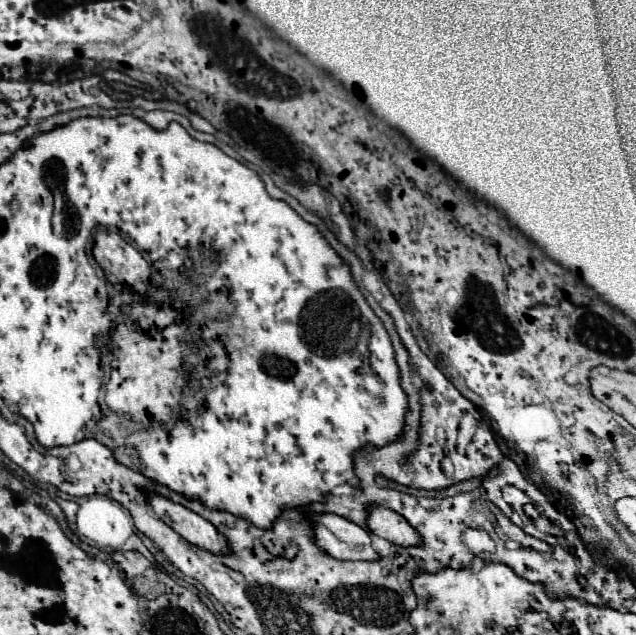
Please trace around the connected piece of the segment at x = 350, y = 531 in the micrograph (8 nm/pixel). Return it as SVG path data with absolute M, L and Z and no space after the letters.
M323 514L313 518L317 546L339 560L379 560L379 552L373 548L371 532L357 526L355 522Z

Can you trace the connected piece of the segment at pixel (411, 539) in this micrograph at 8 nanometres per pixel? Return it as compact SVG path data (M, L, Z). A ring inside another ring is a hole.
M373 506L369 518L369 530L375 536L381 536L389 542L393 542L395 546L421 546L423 544L423 536L397 512L383 508L383 506Z

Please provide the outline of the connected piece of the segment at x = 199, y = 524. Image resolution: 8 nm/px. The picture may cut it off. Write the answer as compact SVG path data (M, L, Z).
M149 496L151 506L155 508L157 516L169 524L175 532L179 532L187 542L213 552L213 554L229 554L229 540L205 518L197 516L195 512L187 510L181 504L173 504L161 496Z

